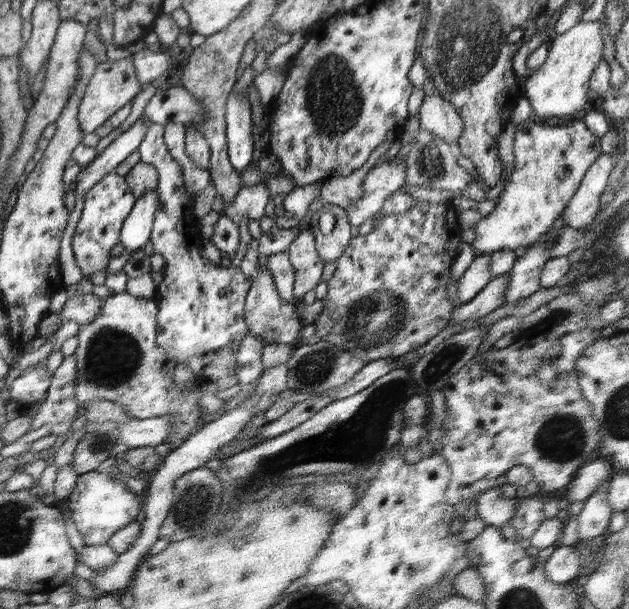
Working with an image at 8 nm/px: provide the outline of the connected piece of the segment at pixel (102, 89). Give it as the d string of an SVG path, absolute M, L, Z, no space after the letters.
M128 55L118 60L108 59L98 64L92 79L86 85L84 98L78 106L78 123L82 131L92 133L104 124L116 111L125 107L128 103L132 103L136 95L140 93L140 81L136 77L133 64L133 56Z

